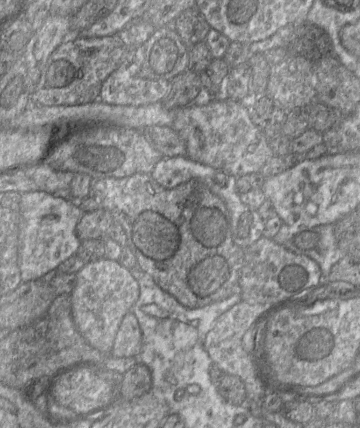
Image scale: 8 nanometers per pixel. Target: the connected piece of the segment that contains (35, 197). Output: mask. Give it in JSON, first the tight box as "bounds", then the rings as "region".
{"bounds":[18,191,84,283],"region":[[[45,191],[22,193],[18,249],[22,283],[42,279],[49,272],[57,270],[62,262],[77,254],[81,240],[76,227],[84,214],[79,203]]]}

